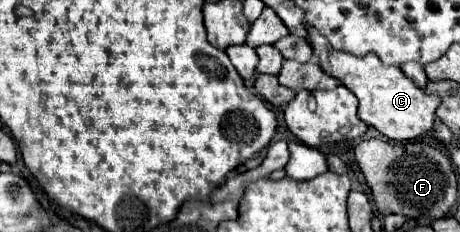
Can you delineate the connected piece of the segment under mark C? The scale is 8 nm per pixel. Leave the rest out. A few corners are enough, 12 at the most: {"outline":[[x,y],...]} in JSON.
{"outline":[[310,27],[320,67],[390,141],[414,141],[440,105],[376,53],[336,51]]}

